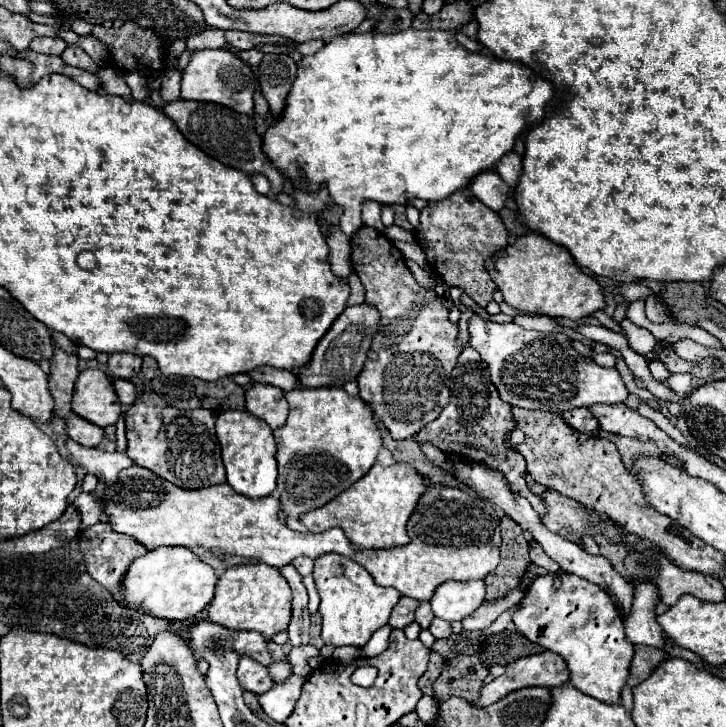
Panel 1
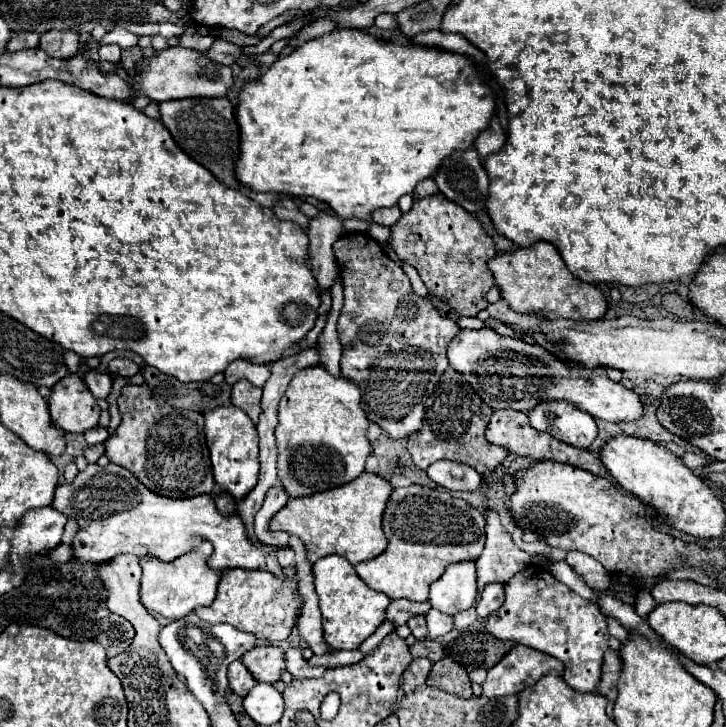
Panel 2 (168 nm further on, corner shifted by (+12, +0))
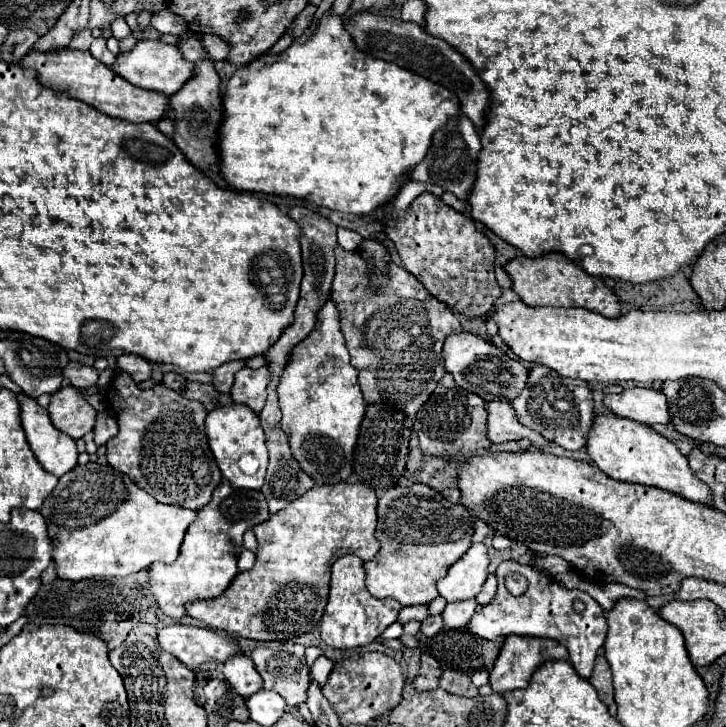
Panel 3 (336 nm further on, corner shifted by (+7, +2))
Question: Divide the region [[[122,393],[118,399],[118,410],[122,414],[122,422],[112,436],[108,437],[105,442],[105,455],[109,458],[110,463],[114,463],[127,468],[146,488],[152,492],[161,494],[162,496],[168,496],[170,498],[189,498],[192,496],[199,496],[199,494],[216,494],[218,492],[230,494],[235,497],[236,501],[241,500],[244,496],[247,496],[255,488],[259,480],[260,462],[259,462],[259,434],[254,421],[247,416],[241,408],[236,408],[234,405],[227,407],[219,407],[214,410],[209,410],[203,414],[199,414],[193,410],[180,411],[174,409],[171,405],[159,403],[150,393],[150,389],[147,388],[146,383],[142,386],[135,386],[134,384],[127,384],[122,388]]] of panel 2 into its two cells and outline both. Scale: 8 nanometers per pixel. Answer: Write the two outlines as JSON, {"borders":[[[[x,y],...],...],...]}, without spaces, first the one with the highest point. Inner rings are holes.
{"borders":[[[[146,383],[142,386],[127,384],[118,399],[122,422],[105,442],[105,455],[110,463],[127,468],[146,488],[170,498],[189,498],[199,494],[216,494],[210,453],[204,434],[203,414],[193,410],[180,411],[171,405],[159,403],[150,393]]],[[[234,405],[203,413],[204,434],[210,453],[214,483],[218,492],[230,494],[236,501],[247,496],[259,480],[259,434],[254,421]]]]}

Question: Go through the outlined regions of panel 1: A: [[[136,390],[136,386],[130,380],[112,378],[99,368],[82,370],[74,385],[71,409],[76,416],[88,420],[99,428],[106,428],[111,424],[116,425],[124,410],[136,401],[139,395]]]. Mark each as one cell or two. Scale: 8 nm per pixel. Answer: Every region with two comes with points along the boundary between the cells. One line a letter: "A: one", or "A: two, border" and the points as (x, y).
A: two, border (112, 378), (111, 384), (117, 400), (125, 408)

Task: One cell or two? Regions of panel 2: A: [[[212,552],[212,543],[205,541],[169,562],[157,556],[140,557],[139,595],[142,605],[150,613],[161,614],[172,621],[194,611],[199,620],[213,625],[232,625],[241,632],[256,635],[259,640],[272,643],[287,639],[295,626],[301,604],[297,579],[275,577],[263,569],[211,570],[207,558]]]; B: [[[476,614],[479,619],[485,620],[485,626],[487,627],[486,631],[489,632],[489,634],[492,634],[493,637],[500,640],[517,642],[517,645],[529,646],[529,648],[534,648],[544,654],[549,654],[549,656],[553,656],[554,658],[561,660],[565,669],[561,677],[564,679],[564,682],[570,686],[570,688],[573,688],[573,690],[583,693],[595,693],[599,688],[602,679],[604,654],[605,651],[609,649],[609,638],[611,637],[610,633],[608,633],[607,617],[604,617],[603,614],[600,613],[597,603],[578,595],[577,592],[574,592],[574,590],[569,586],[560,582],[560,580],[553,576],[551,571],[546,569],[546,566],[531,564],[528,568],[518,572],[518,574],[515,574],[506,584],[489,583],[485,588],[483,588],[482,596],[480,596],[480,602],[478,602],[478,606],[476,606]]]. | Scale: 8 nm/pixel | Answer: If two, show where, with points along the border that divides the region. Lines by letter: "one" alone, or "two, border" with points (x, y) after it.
A: two, border (221, 571), (213, 600), (205, 606), (197, 606), (192, 610)
B: two, border (505, 584), (503, 602), (484, 619)

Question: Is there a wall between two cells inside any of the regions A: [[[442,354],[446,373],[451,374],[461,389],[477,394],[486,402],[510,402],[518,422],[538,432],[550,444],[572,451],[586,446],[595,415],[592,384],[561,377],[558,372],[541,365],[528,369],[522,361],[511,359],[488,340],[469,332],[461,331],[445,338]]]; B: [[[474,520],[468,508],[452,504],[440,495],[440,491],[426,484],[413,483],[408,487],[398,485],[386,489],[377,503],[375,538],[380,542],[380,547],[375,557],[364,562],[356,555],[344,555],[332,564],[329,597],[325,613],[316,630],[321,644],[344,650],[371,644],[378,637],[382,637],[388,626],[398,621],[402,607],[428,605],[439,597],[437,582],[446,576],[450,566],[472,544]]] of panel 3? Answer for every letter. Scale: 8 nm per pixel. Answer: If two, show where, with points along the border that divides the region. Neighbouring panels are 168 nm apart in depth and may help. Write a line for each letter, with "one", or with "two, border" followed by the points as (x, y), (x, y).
A: two, border (529, 369), (525, 386), (511, 402)
B: two, border (364, 562), (366, 589), (375, 597), (392, 598), (402, 606)

